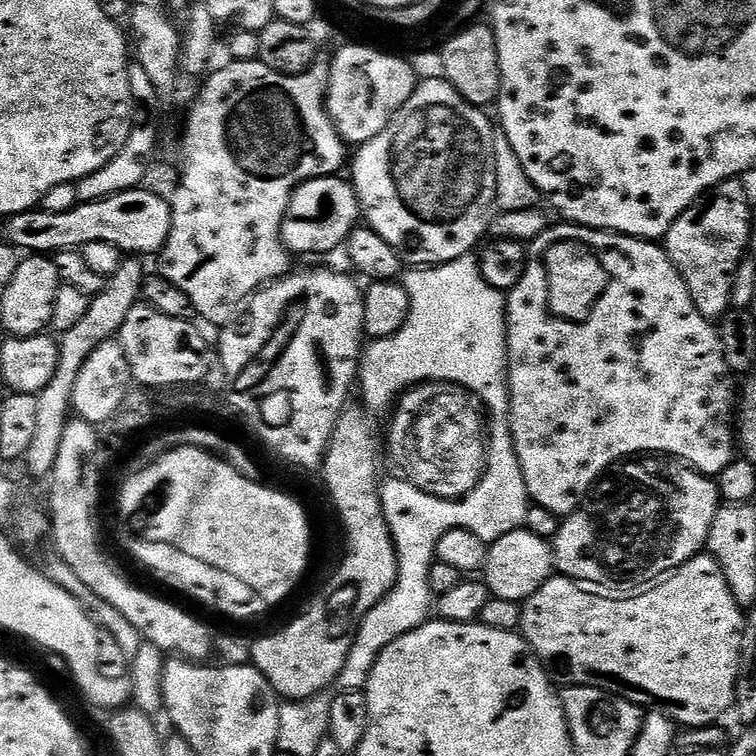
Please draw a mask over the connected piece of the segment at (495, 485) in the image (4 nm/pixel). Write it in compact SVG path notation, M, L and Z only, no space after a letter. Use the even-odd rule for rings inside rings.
M496 406L494 412L500 417L494 421L494 442L492 447L492 461L486 476L482 478L482 486L474 491L474 494L465 501L435 499L434 506L434 528L467 528L469 530L483 529L483 524L495 530L515 530L525 523L530 497L528 487L524 481L524 474L520 459L516 453L515 442L512 440L512 425L505 417L508 415L508 406Z

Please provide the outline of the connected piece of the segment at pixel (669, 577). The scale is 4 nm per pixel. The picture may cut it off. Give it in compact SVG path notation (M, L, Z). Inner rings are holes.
M701 554L695 556L694 558L690 558L690 562L686 562L682 566L678 566L672 572L667 573L667 575L665 575L663 579L661 579L659 582L656 582L656 585L654 585L653 588L647 588L648 587L645 587L643 590L640 590L645 590L645 592L640 592L637 594L637 596L628 596L625 598L625 600L615 600L615 598L612 597L615 595L606 594L610 596L599 596L599 594L596 593L599 591L589 590L587 587L585 587L583 583L581 583L581 581L573 580L570 576L561 576L559 574L554 574L551 576L550 579L547 580L547 582L545 582L544 585L542 585L542 587L540 587L540 589L538 589L536 593L532 595L529 600L523 601L520 610L520 627L518 631L520 635L528 641L529 647L532 649L533 652L536 653L537 656L540 657L541 661L549 662L548 660L557 660L558 663L565 664L565 666L568 668L577 668L577 670L580 672L589 672L589 674L592 676L613 676L613 678L616 680L625 680L626 683L633 684L633 686L636 688L641 688L641 690L644 691L646 695L653 696L653 698L656 700L665 700L665 702L668 703L669 708L667 708L667 711L670 713L673 721L679 722L681 725L683 725L682 723L684 723L688 724L684 726L700 726L703 725L705 722L715 721L712 720L715 718L715 716L722 715L723 712L727 710L727 708L731 709L736 703L736 683L738 682L738 678L740 677L740 669L742 667L742 661L744 658L744 629L746 627L745 609L734 598L734 594L732 593L732 591L730 590L730 586L726 582L726 574L720 568L720 563L716 561L715 556L711 554Z

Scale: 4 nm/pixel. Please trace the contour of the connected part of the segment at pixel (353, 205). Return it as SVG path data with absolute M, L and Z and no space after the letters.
M339 175L315 176L296 188L280 227L280 237L289 253L320 256L323 252L334 251L339 244L340 247L347 245L348 237L361 223L362 209L356 189L347 179L340 179Z

